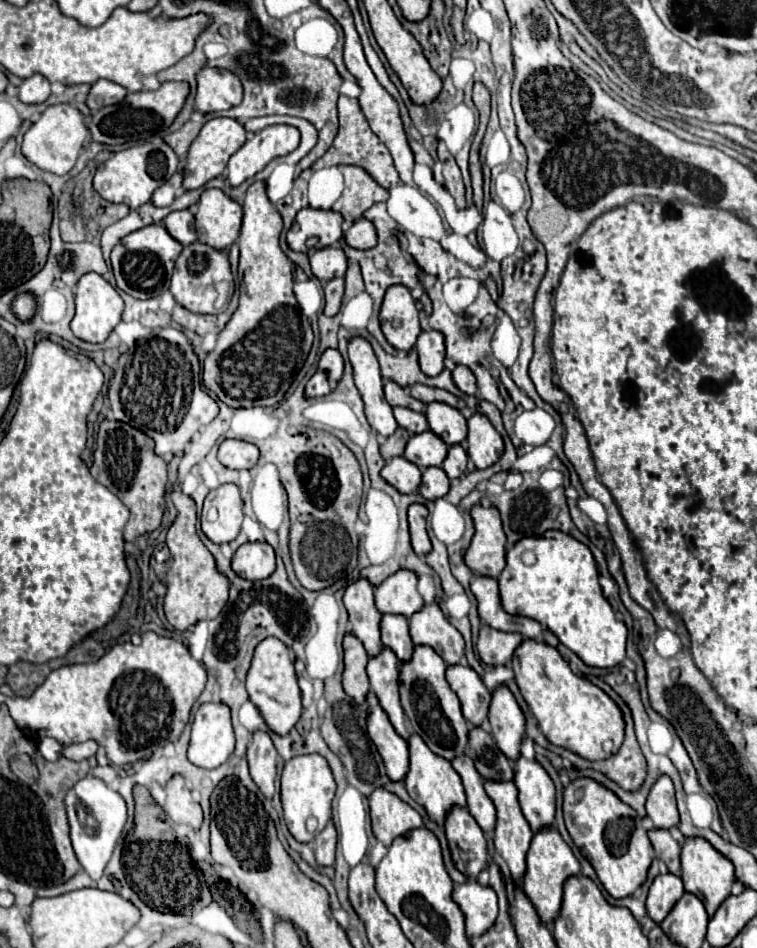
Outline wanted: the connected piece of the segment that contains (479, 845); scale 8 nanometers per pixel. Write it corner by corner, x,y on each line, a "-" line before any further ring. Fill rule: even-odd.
451,806
445,818
445,834
457,868
465,876
477,878
487,862
487,842
483,830
465,806

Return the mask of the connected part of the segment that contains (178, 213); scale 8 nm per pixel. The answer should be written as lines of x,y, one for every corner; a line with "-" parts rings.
175,210
175,212
167,214
163,218
163,226
183,246
187,246
187,244
191,244
191,242
197,240
195,218
193,218
193,214
189,210

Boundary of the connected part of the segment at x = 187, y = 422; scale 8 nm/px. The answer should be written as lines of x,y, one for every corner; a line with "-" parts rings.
155,330
145,344
135,346
123,370
121,402
129,416
129,424
141,428
155,440
155,454
165,461
170,461
201,426
213,422
219,414
217,402
201,386
201,366
193,344
181,330

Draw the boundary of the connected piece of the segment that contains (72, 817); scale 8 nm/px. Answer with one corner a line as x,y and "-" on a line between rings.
85,776
67,792
65,804
67,804
69,826
71,826
71,842
77,860
93,880
99,880
113,854
115,842
125,826
125,818
127,818
125,800
117,792
109,790
103,780
95,776

